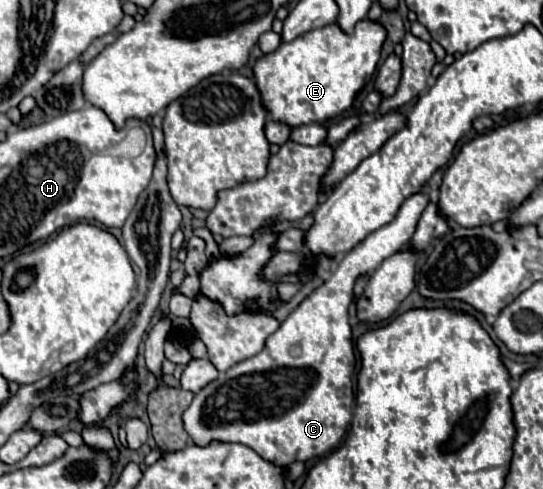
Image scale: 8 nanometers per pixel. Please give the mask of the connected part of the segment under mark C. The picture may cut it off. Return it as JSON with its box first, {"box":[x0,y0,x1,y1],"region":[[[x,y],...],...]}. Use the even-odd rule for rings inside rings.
{"box":[184,190,430,468],"region":[[[424,190],[406,198],[402,202],[402,208],[398,210],[398,216],[390,224],[366,236],[362,244],[358,244],[338,260],[330,278],[326,278],[326,282],[320,288],[316,288],[308,298],[304,298],[298,304],[298,308],[266,340],[262,352],[222,372],[218,380],[210,382],[194,396],[190,408],[184,412],[184,426],[194,444],[206,446],[210,440],[240,442],[250,446],[264,460],[274,462],[276,466],[282,468],[286,468],[290,462],[296,460],[306,462],[308,458],[324,456],[332,448],[336,448],[352,418],[352,402],[354,402],[352,372],[356,368],[356,358],[354,358],[352,330],[348,322],[348,306],[354,298],[354,284],[358,278],[374,272],[374,268],[378,268],[382,260],[396,254],[410,242],[414,228],[418,226],[418,216],[422,216],[428,202],[430,196]]]}

